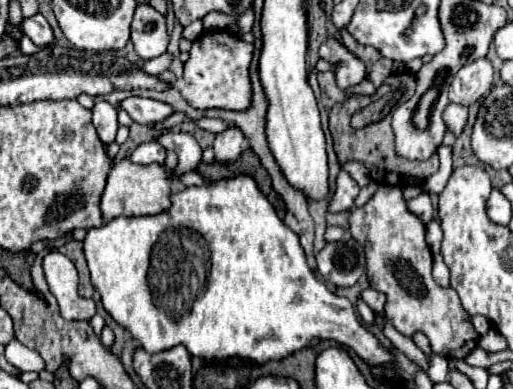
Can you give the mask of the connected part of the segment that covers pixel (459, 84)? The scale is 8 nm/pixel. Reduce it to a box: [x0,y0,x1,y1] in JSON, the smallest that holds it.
[449,57,493,107]

